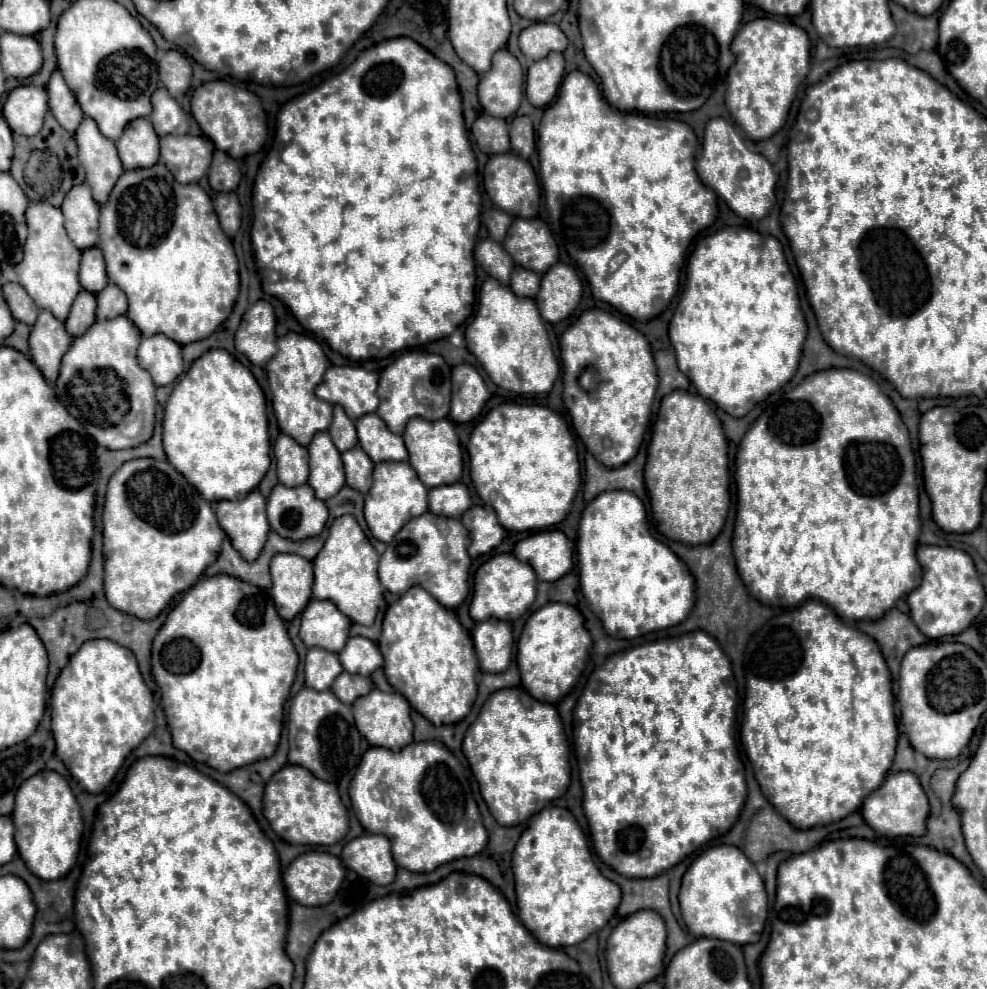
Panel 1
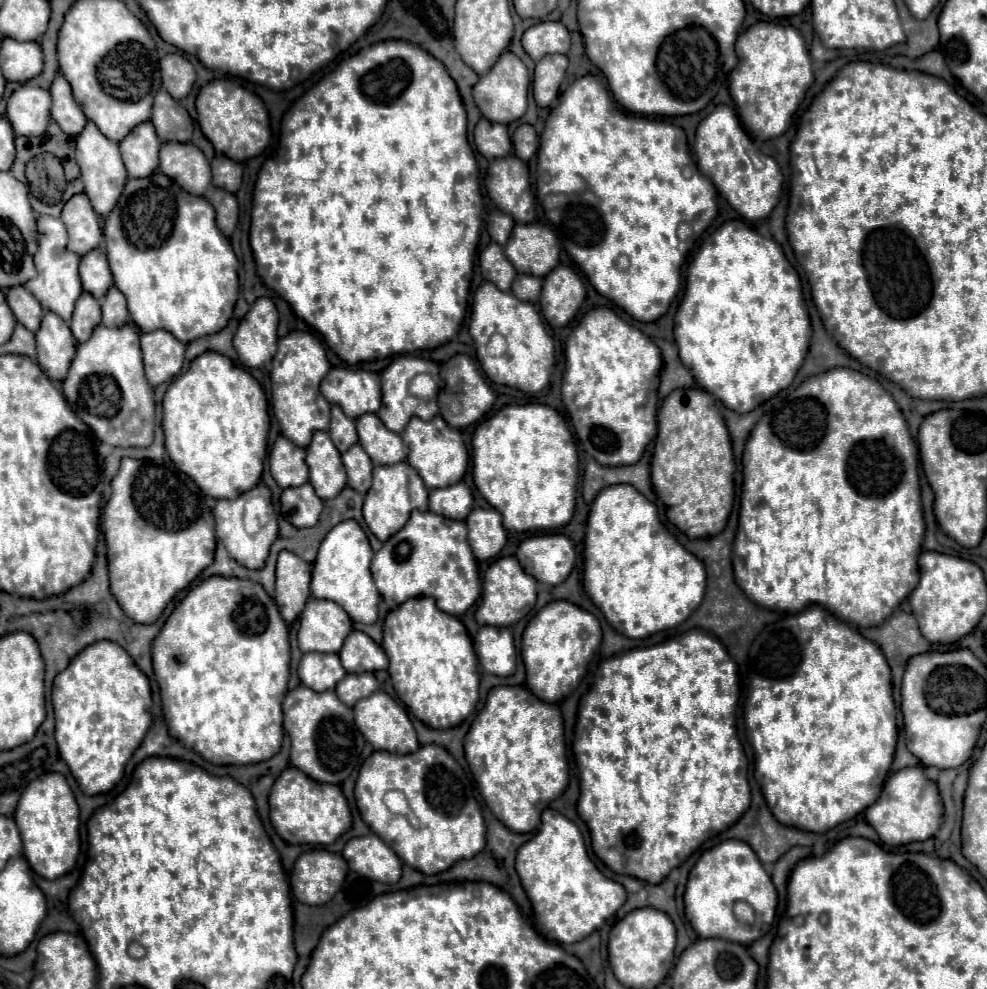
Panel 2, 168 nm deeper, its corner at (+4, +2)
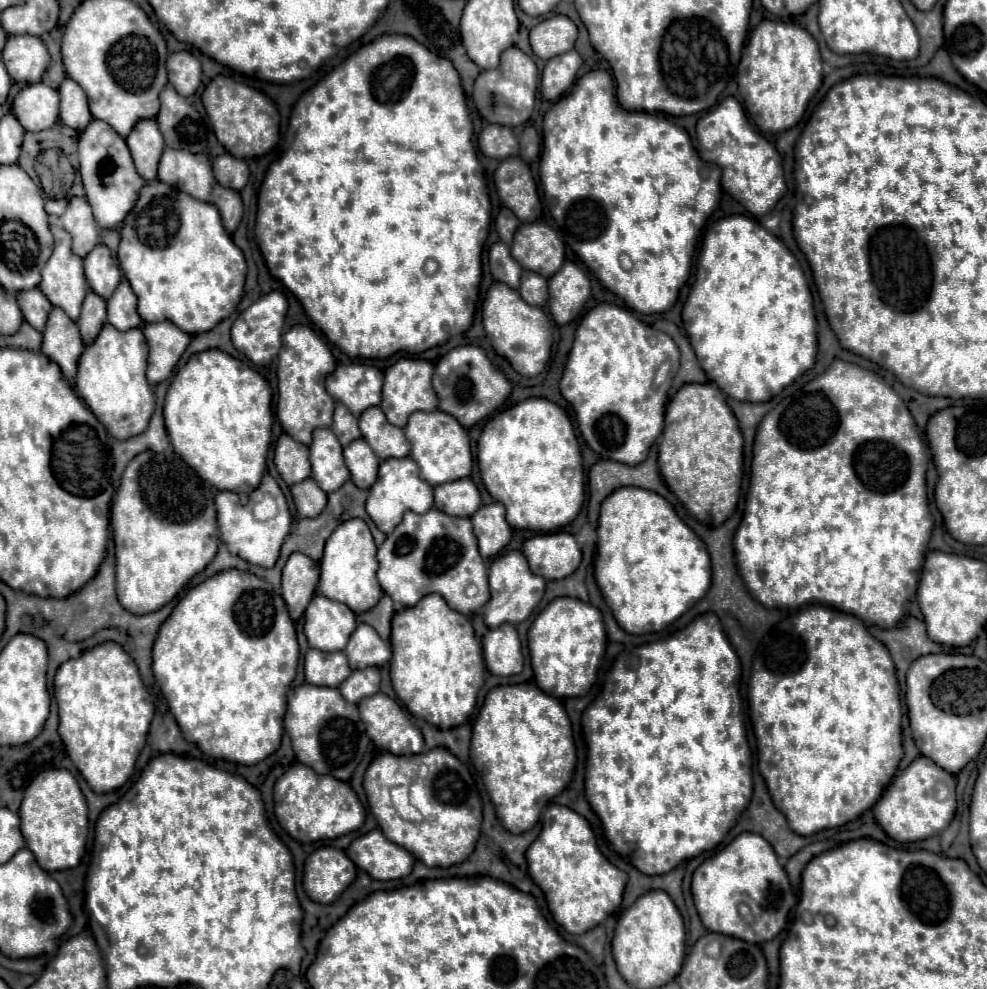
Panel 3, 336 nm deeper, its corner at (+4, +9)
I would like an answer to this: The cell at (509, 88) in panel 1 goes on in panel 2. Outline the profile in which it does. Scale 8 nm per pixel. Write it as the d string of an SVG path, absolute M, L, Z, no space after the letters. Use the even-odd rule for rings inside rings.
M505 50L499 56L497 64L493 64L493 68L485 76L481 76L479 82L475 84L473 100L487 120L509 124L521 118L523 112L527 110L527 88L529 88L529 74L525 64L511 50Z

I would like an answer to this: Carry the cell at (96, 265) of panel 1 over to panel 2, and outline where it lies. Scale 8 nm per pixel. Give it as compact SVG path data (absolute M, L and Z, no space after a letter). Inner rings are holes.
M95 248L93 252L81 258L79 276L81 276L81 284L85 292L93 294L97 300L105 296L109 286L113 286L113 276L111 276L103 248Z

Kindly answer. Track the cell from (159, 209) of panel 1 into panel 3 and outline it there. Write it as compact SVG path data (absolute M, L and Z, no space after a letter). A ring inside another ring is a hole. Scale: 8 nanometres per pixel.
M153 181L141 189L135 207L129 211L121 227L121 245L117 257L139 299L137 311L145 323L173 321L185 333L197 335L211 331L219 321L227 319L243 297L247 263L241 249L225 231L217 207L197 201L177 187L161 181Z

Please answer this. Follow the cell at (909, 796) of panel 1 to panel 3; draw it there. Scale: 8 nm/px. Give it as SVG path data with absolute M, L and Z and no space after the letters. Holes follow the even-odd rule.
M919 757L905 771L895 775L893 783L873 807L873 815L891 839L899 843L915 843L941 833L951 823L955 809L955 775L933 765L929 757Z

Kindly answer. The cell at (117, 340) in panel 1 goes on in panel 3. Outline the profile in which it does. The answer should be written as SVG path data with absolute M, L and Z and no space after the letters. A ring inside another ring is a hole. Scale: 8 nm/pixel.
M105 325L93 345L87 345L75 377L75 391L93 411L93 415L107 427L115 439L129 439L141 435L155 409L153 385L145 377L147 345L141 329L117 331Z

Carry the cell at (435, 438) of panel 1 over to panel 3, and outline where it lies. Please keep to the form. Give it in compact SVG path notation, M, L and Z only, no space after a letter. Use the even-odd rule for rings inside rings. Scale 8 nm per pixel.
M417 411L409 417L405 425L405 437L411 443L411 457L417 461L421 469L421 479L431 487L437 487L445 481L457 481L457 477L469 477L473 471L473 455L469 445L467 431L453 419L449 413Z

